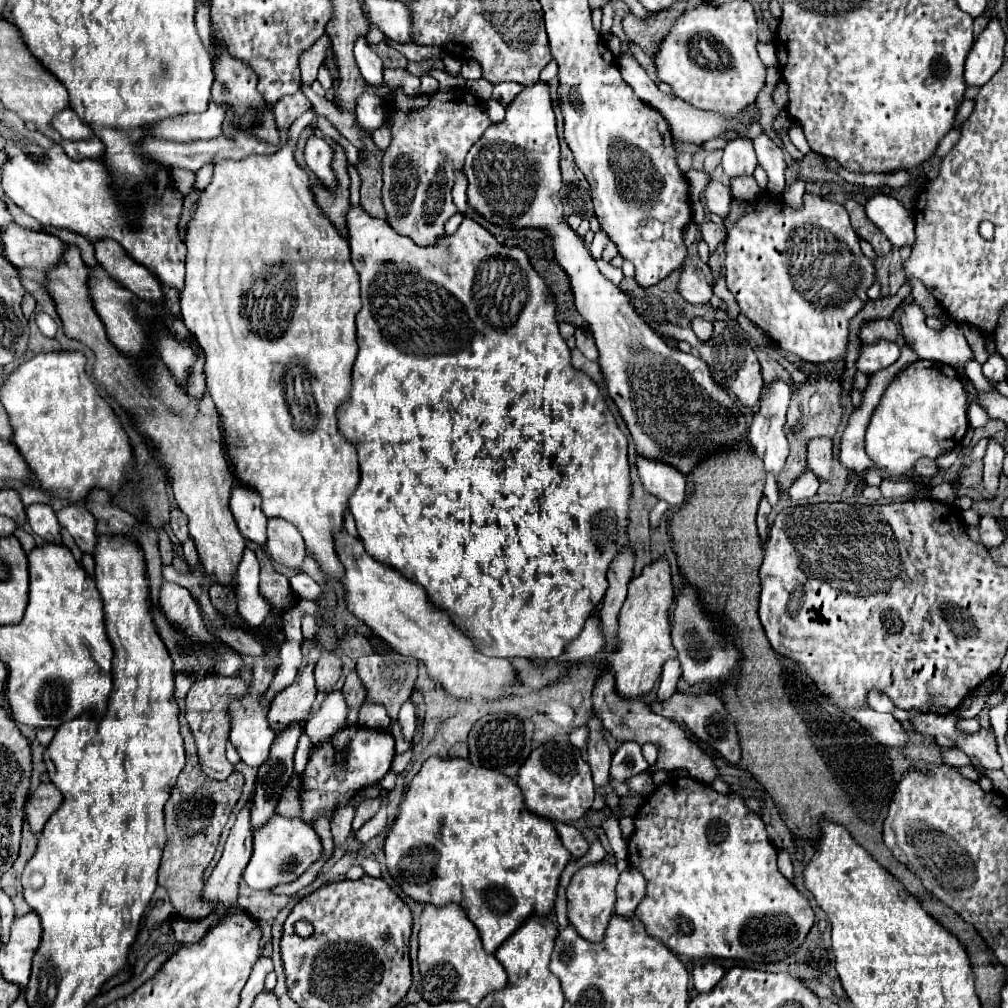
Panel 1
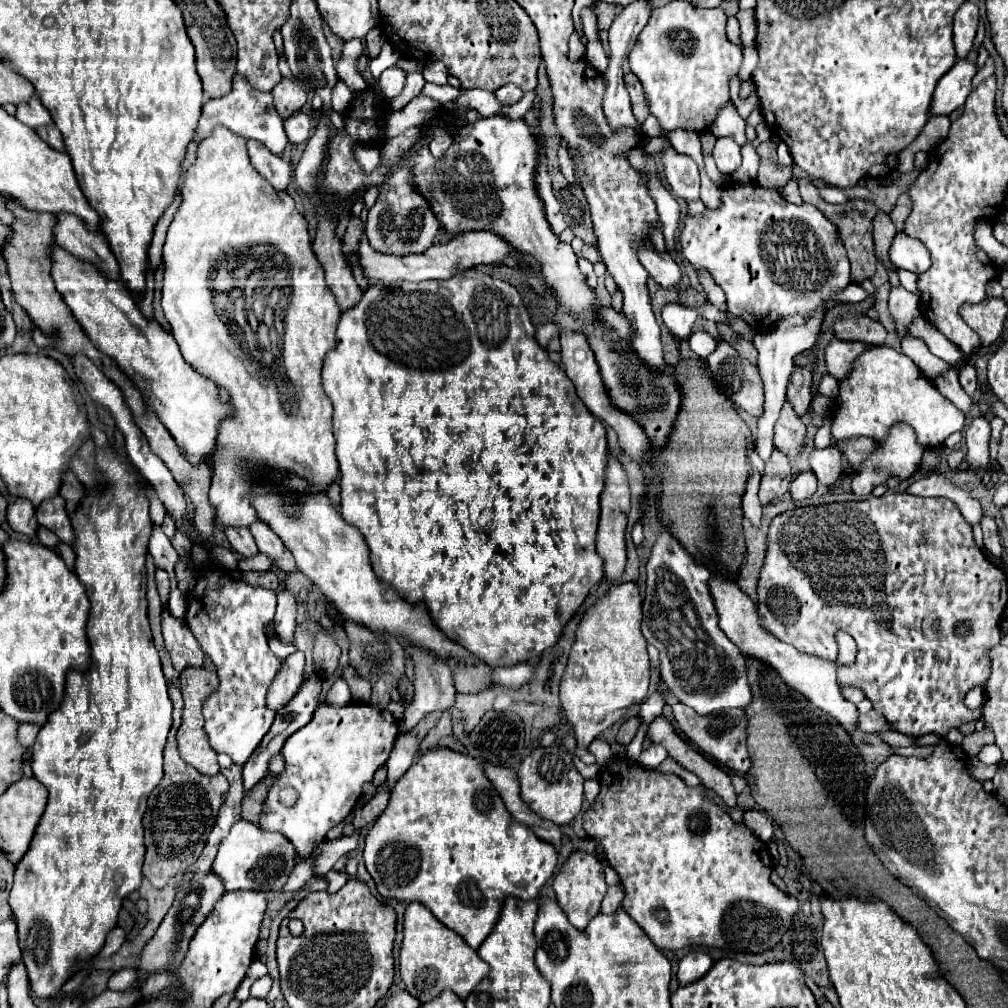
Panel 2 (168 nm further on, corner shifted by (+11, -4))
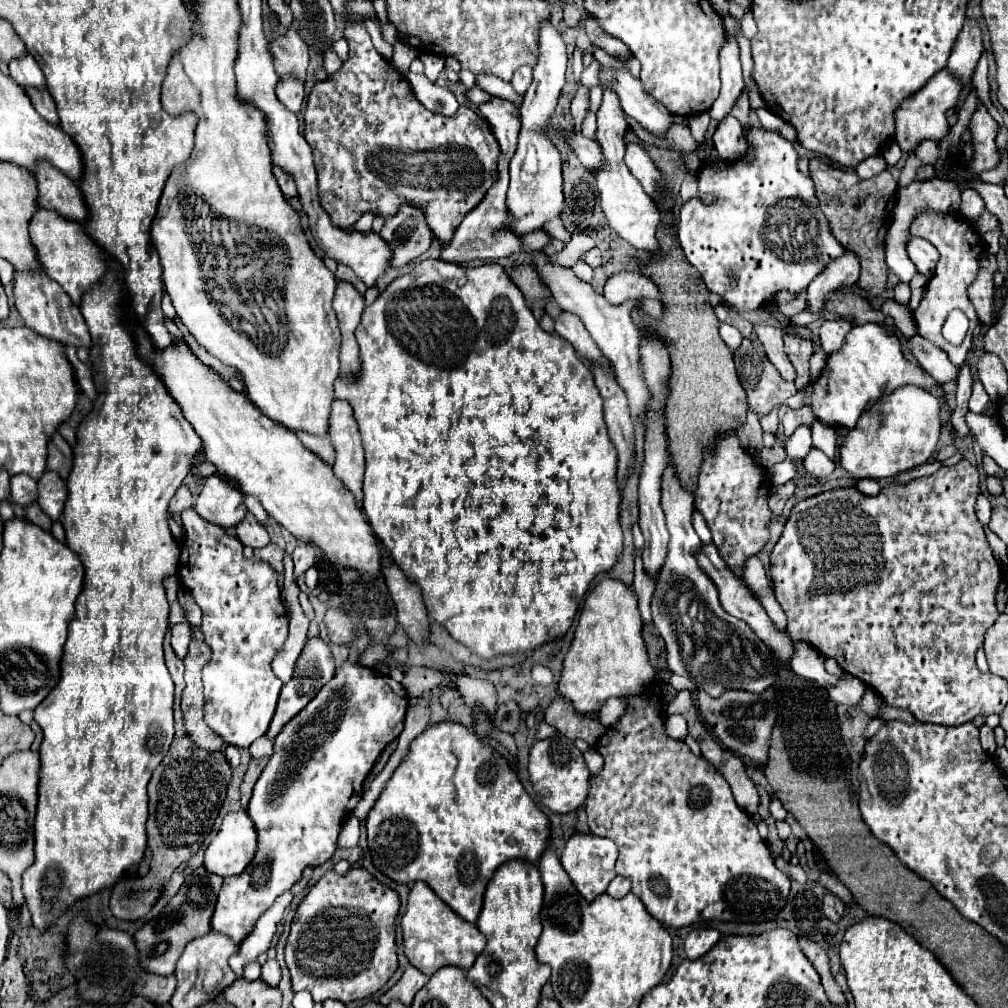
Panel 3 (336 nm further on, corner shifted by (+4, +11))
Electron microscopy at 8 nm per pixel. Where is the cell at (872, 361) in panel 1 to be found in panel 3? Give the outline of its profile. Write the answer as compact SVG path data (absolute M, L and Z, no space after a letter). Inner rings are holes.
M838 319L838 321L824 321L822 327L820 327L820 343L822 343L822 349L826 353L832 353L832 351L838 351L842 345L844 345L844 337L846 333L852 329L852 323L844 321L844 319Z

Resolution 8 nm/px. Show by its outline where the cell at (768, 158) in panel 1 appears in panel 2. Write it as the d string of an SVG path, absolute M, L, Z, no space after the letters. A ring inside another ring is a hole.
M727 104L723 112L719 112L715 124L709 128L715 136L729 136L733 138L739 146L747 144L747 134L745 134L745 120L737 114L733 104Z

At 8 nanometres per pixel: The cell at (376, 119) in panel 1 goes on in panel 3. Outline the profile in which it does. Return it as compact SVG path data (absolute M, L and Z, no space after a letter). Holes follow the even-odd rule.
M326 47L326 49L324 49L324 69L328 71L328 77L332 77L340 67L342 67L340 57L334 53L332 47Z

